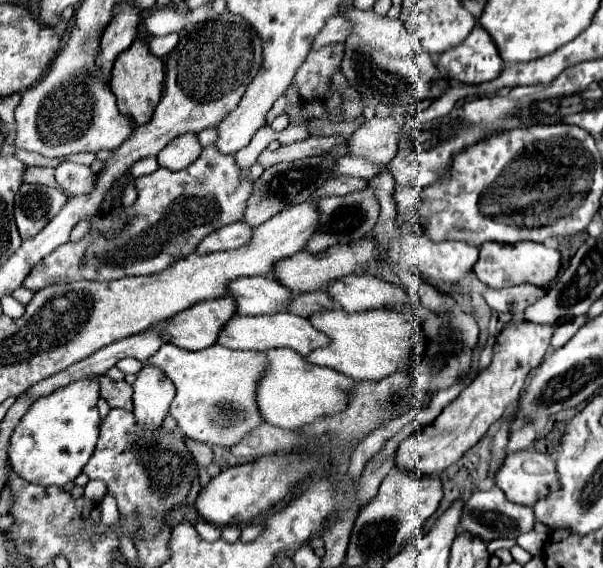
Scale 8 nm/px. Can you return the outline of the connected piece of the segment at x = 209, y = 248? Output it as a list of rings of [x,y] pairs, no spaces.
[[[232,223],[226,225],[214,233],[210,233],[200,245],[200,253],[214,253],[214,251],[228,251],[228,249],[238,249],[250,243],[252,239],[252,229],[248,223]]]

